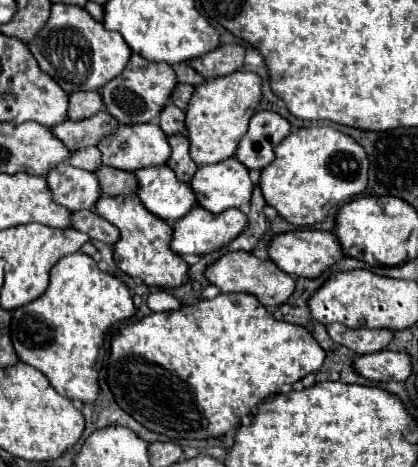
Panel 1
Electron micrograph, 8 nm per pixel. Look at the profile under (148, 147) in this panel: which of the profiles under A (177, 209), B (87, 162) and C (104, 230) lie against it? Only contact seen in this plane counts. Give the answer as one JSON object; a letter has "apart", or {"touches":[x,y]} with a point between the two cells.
{"A":{"touches":[149,166]},"B":{"touches":[100,155]},"C":"apart"}

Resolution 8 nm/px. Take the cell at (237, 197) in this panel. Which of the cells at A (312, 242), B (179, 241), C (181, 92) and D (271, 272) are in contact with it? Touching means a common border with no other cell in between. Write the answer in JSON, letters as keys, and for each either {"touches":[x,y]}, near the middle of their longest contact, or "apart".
{"A":"apart","B":{"touches":[213,212]},"C":"apart","D":"apart"}

